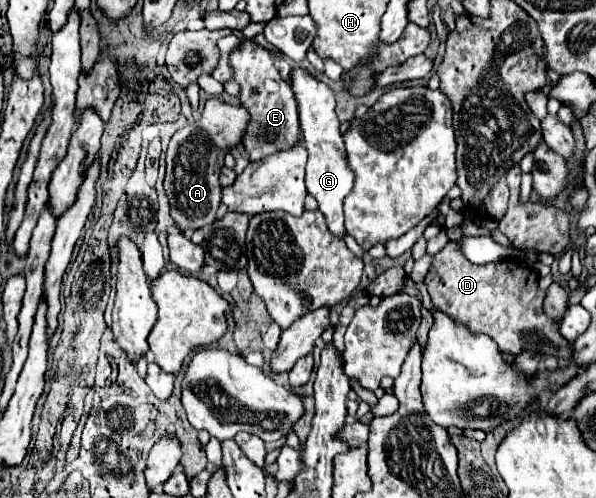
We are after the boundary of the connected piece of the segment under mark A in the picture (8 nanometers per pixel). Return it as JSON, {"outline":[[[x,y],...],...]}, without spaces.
{"outline":[[[212,97],[206,101],[200,119],[192,125],[176,131],[166,151],[166,177],[164,191],[170,203],[170,215],[180,231],[196,231],[216,221],[222,187],[218,183],[224,155],[242,141],[242,133],[248,123],[248,111],[244,107],[232,107]]]}

